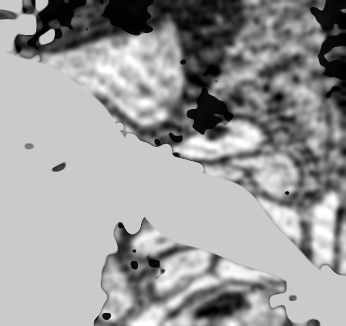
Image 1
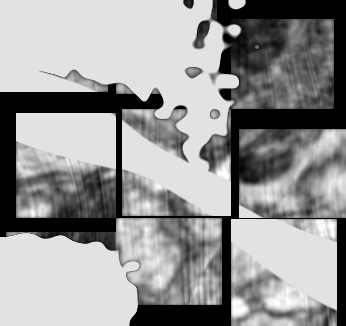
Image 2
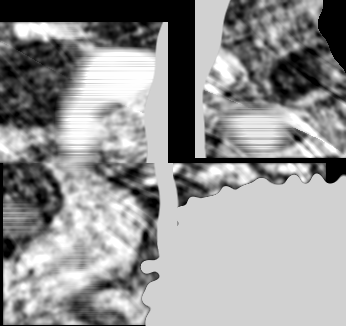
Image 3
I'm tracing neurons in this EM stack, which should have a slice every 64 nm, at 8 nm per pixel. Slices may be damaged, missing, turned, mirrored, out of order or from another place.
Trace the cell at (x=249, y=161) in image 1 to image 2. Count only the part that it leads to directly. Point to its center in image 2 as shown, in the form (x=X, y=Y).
(x=342, y=191)

